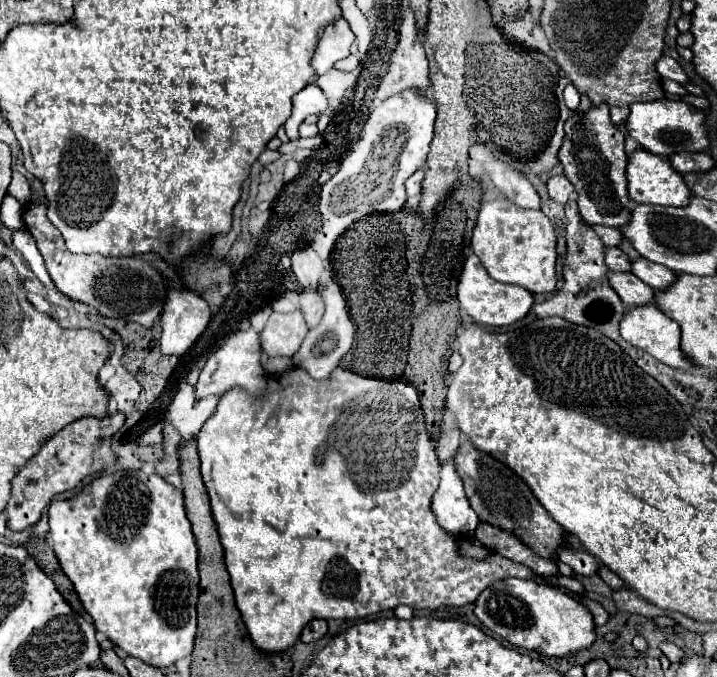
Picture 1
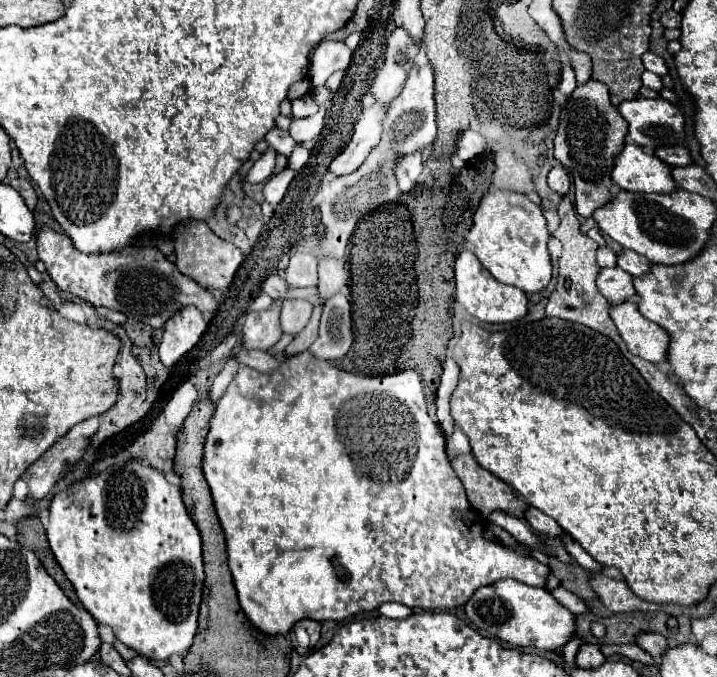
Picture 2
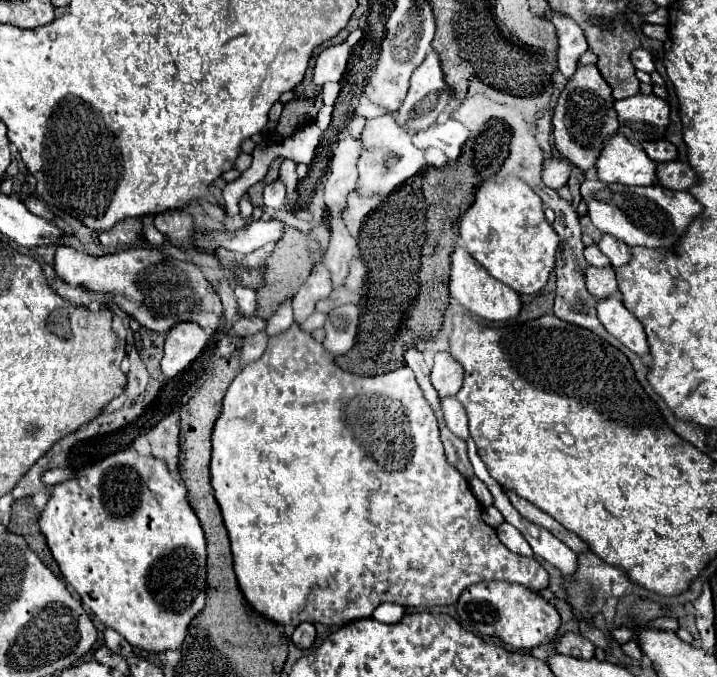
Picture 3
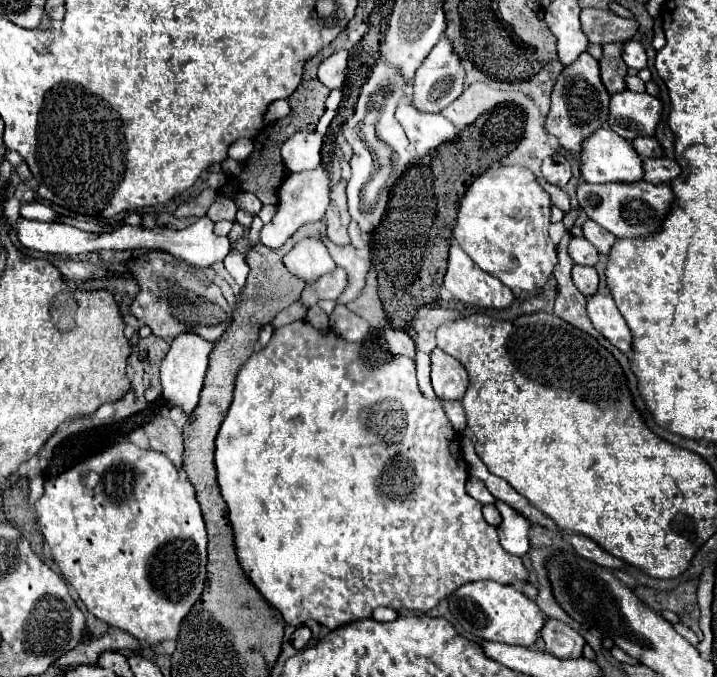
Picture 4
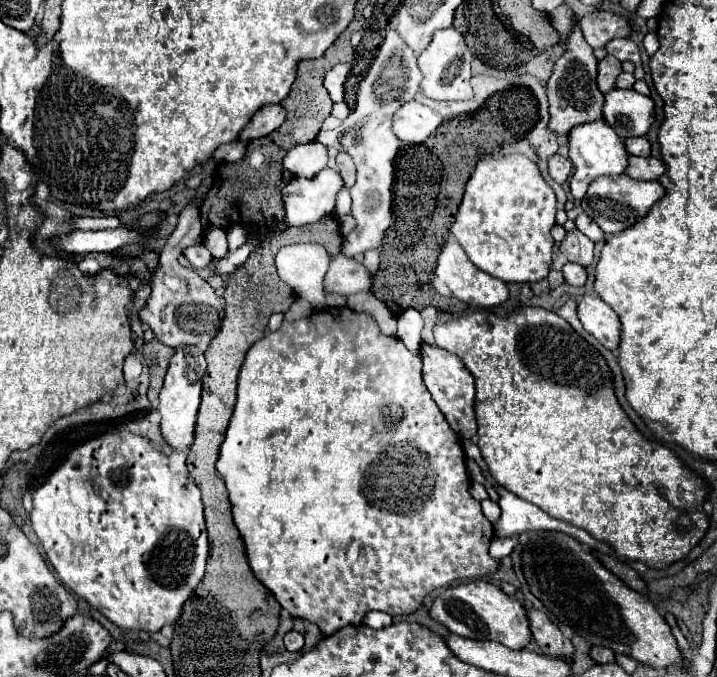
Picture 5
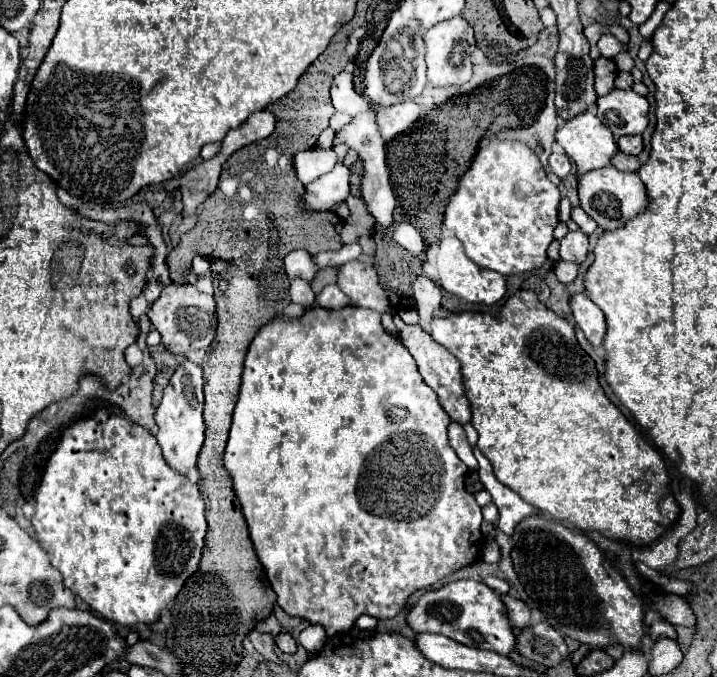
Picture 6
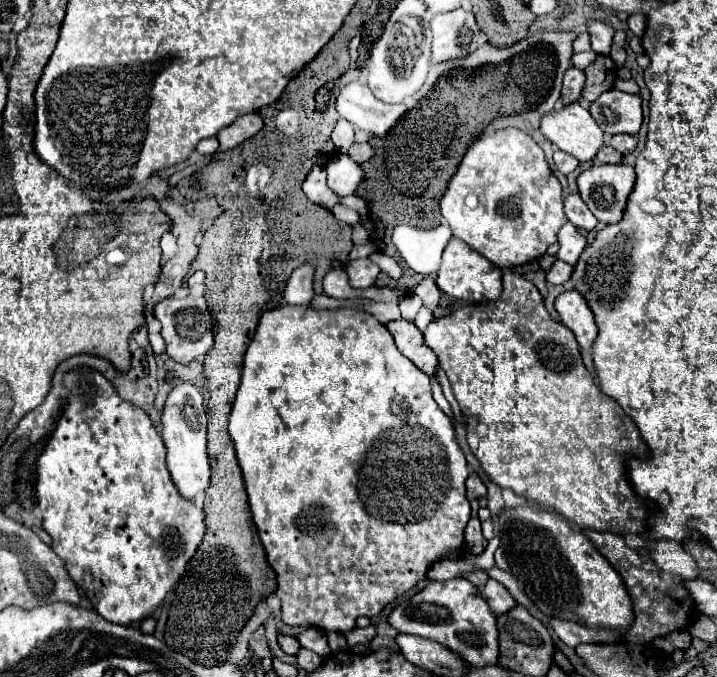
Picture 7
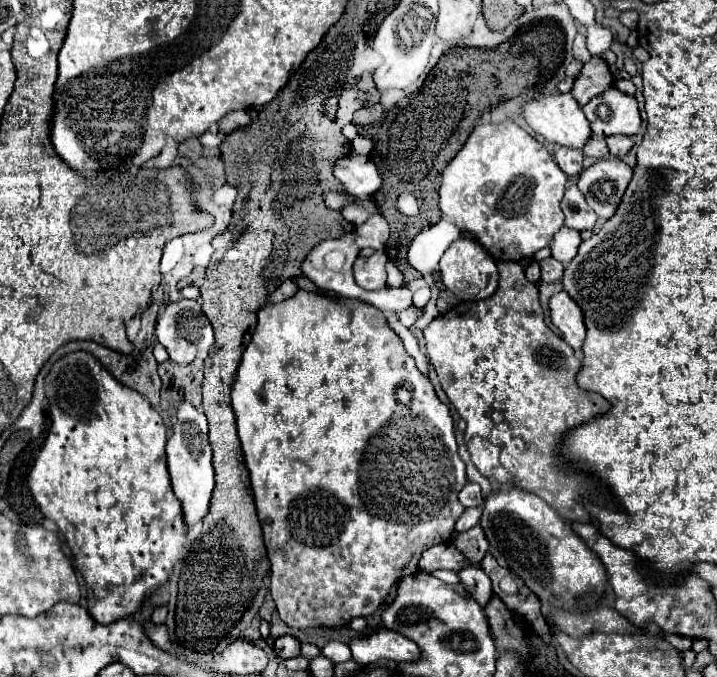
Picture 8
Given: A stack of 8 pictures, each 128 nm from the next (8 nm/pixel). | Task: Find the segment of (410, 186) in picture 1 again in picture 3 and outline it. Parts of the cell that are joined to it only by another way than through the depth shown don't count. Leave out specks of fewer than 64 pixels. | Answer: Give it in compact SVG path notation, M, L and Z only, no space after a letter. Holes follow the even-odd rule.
M390 116L368 118L362 132L362 154L358 158L358 196L374 198L380 194L390 194L398 184L414 176L424 164L424 154L412 144L410 134Z

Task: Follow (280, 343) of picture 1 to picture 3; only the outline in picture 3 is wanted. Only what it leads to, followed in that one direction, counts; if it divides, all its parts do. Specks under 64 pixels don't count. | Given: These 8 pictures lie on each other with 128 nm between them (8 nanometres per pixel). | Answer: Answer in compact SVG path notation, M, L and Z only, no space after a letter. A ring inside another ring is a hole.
M324 266L314 268L312 274L308 276L308 280L300 286L300 290L296 292L294 300L292 300L292 308L294 308L294 320L296 322L304 322L312 312L318 300L324 300L332 294L334 284L330 280L330 270L326 270Z

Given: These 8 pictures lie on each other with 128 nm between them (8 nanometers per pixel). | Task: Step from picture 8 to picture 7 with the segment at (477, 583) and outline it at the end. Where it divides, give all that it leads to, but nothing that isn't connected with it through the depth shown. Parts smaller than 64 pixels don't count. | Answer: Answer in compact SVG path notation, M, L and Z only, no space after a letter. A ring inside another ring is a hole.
M488 580L484 586L480 586L478 588L480 590L480 594L484 596L484 600L488 602L488 606L490 606L490 610L498 616L498 614L504 614L504 612L508 612L510 608L514 608L516 606L516 600L510 596L510 592L500 584L500 582L496 582L496 580Z

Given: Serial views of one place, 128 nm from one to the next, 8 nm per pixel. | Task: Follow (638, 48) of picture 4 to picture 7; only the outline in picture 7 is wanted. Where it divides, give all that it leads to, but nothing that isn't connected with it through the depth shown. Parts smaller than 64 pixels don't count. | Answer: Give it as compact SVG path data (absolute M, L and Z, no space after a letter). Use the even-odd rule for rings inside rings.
M588 20L586 22L588 26L588 34L590 34L590 42L592 42L592 50L596 54L610 54L610 44L612 44L612 36L614 36L614 30L600 22L600 20Z

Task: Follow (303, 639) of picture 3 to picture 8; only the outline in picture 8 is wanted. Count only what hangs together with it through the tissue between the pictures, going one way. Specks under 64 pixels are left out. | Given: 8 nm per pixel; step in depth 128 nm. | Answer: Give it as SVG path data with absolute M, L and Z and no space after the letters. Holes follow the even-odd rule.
M280 636L274 640L272 650L276 652L276 656L280 660L288 660L288 658L296 658L300 654L300 642L294 636Z

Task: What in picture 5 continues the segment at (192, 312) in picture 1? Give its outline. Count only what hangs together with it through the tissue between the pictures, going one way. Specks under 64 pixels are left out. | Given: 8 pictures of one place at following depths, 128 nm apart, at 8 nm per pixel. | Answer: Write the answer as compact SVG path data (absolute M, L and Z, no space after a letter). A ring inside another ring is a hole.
M178 348L170 360L170 368L164 378L164 386L160 390L158 412L162 416L162 438L174 452L188 452L194 442L194 426L198 418L200 392L202 392L202 376L206 372L204 354L198 348Z

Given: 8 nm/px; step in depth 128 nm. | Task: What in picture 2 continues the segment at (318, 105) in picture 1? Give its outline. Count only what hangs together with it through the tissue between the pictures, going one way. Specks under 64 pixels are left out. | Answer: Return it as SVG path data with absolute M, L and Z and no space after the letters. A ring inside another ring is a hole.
M302 96L292 102L293 119L307 118L316 112L318 112L318 104L310 96ZM294 146L294 152L292 152L290 160L288 160L288 168L294 170L294 172L300 172L302 166L308 162L308 156L310 156L310 152L304 152L304 148Z

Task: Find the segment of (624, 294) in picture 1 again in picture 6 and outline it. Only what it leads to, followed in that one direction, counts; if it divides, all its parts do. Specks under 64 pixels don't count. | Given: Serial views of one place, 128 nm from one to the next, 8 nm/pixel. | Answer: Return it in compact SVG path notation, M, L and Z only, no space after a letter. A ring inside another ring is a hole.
M560 260L560 262L556 262L556 266L554 266L554 274L556 274L558 282L570 284L570 282L578 276L578 266L576 266L574 262L564 262L564 260Z

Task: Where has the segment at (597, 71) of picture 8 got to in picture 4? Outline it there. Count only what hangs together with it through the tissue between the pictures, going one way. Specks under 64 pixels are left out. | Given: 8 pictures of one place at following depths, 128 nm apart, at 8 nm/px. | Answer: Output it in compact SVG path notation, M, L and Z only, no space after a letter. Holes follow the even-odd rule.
M604 44L602 48L604 48L604 56L600 60L602 82L610 94L622 92L626 88L622 78L626 76L626 70L628 70L622 56L620 56L622 44Z

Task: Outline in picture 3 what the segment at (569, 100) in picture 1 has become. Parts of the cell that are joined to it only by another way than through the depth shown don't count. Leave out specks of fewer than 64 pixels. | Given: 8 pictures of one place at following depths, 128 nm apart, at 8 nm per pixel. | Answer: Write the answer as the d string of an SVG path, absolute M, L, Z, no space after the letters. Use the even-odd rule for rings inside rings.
M552 12L552 24L558 34L558 70L570 78L578 66L580 56L588 50L584 30L564 12Z

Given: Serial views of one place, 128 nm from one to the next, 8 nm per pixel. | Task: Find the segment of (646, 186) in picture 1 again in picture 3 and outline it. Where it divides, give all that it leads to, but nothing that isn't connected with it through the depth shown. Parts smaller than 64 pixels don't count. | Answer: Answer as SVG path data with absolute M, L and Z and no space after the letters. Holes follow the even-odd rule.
M622 134L604 140L596 158L596 172L598 180L607 184L650 186L656 182L656 164L640 146L630 144Z

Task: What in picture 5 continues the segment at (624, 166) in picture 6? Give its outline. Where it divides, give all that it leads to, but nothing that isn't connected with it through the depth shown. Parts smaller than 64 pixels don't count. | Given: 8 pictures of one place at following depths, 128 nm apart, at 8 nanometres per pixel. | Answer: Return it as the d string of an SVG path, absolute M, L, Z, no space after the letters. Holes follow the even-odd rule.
M628 156L626 172L630 178L638 180L656 180L664 172L664 164L658 158L642 158L642 156Z

